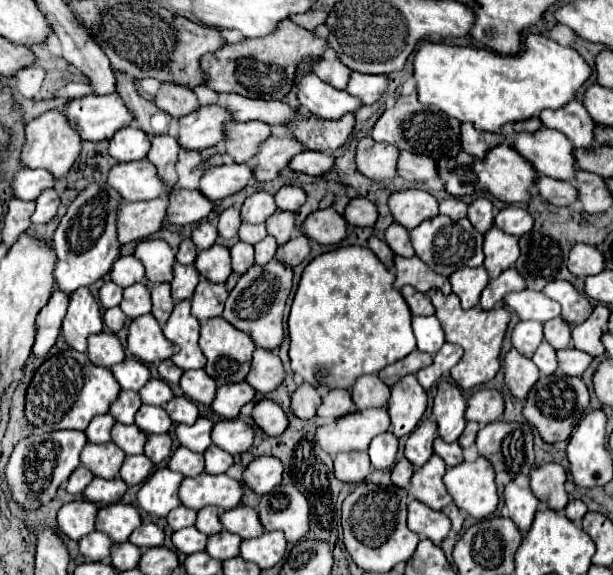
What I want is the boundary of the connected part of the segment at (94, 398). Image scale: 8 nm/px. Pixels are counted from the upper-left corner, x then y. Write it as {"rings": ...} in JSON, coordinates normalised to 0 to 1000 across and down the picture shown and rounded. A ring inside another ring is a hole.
{"rings":[[[121,607],[95,610],[59,642],[42,677],[39,725],[49,739],[69,750],[91,750],[91,746],[137,750],[150,725],[176,718],[179,701],[192,690],[192,683],[196,673],[179,642],[150,635],[140,614],[127,614]]]}

